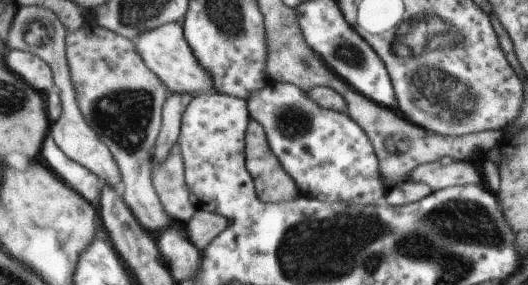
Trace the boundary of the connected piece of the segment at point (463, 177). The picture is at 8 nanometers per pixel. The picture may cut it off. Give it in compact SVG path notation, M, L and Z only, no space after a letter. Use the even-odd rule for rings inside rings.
M436 161L436 164L423 164L411 170L409 180L432 184L432 192L444 187L466 185L468 182L478 182L481 177L476 168L468 162L451 161L446 166Z

